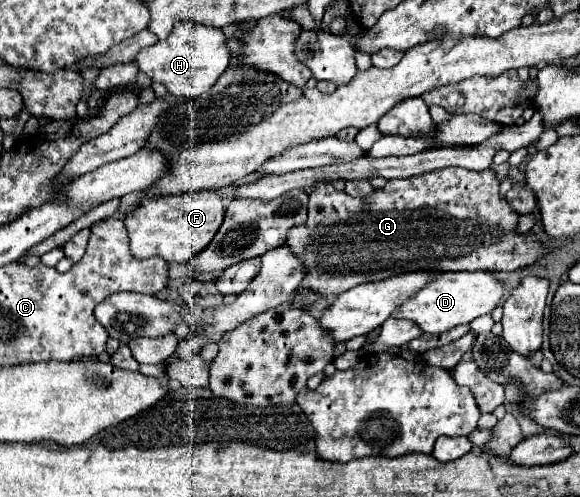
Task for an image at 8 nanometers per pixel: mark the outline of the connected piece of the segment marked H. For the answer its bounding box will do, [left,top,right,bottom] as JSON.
[136,21,230,99]

